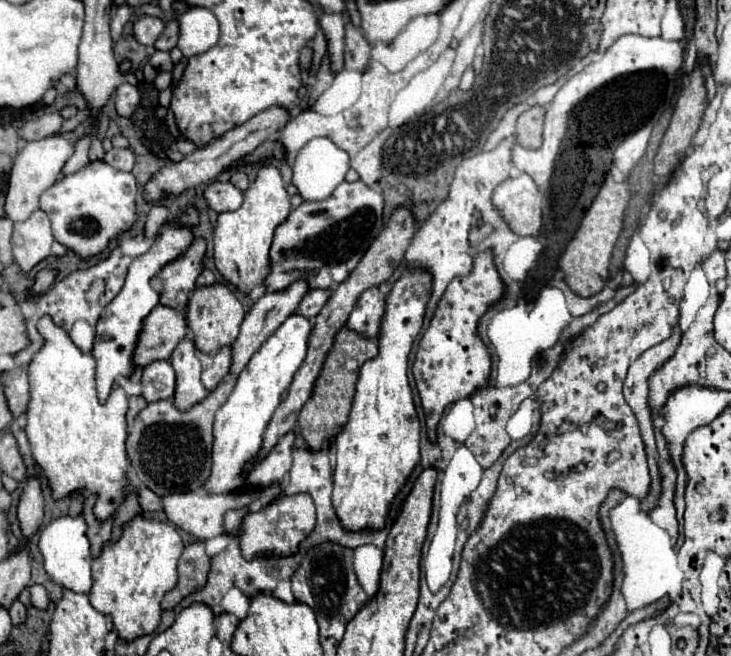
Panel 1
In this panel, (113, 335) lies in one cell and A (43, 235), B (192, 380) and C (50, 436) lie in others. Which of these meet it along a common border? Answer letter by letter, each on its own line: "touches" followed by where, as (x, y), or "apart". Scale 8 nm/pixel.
A: apart
B: apart
C: touches (96, 382)

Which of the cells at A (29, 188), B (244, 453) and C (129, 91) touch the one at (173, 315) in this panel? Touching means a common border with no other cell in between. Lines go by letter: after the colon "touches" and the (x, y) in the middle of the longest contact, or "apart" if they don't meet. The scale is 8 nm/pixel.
A: apart
B: apart
C: apart

